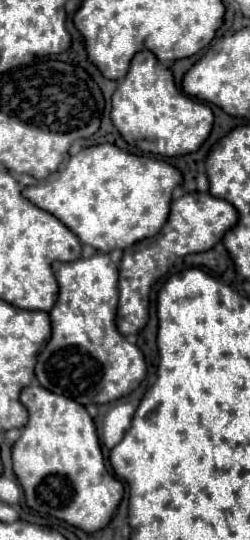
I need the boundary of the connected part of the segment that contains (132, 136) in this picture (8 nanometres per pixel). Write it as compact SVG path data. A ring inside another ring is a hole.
M143 49L133 57L129 73L125 75L125 79L119 83L119 87L113 93L111 121L119 129L123 139L129 145L139 147L143 153L157 153L157 155L165 155L165 157L175 157L175 155L193 153L205 143L205 139L209 137L211 127L213 127L213 111L209 105L199 103L199 101L191 99L189 95L181 93L175 85L173 71L169 67L163 67L157 61L155 53L151 53L149 49Z

